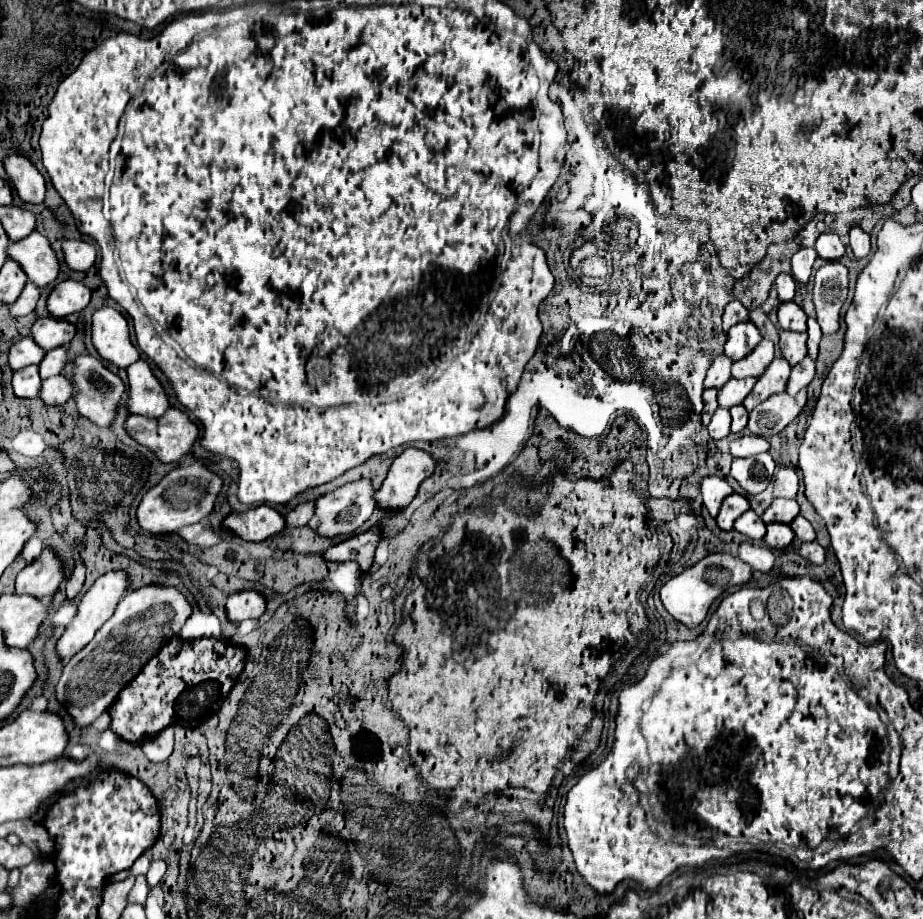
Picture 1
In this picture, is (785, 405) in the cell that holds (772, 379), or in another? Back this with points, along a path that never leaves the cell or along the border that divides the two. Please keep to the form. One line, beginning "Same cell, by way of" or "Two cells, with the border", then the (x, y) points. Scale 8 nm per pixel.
Two cells, with the border (749, 412), (772, 395), (785, 392)

